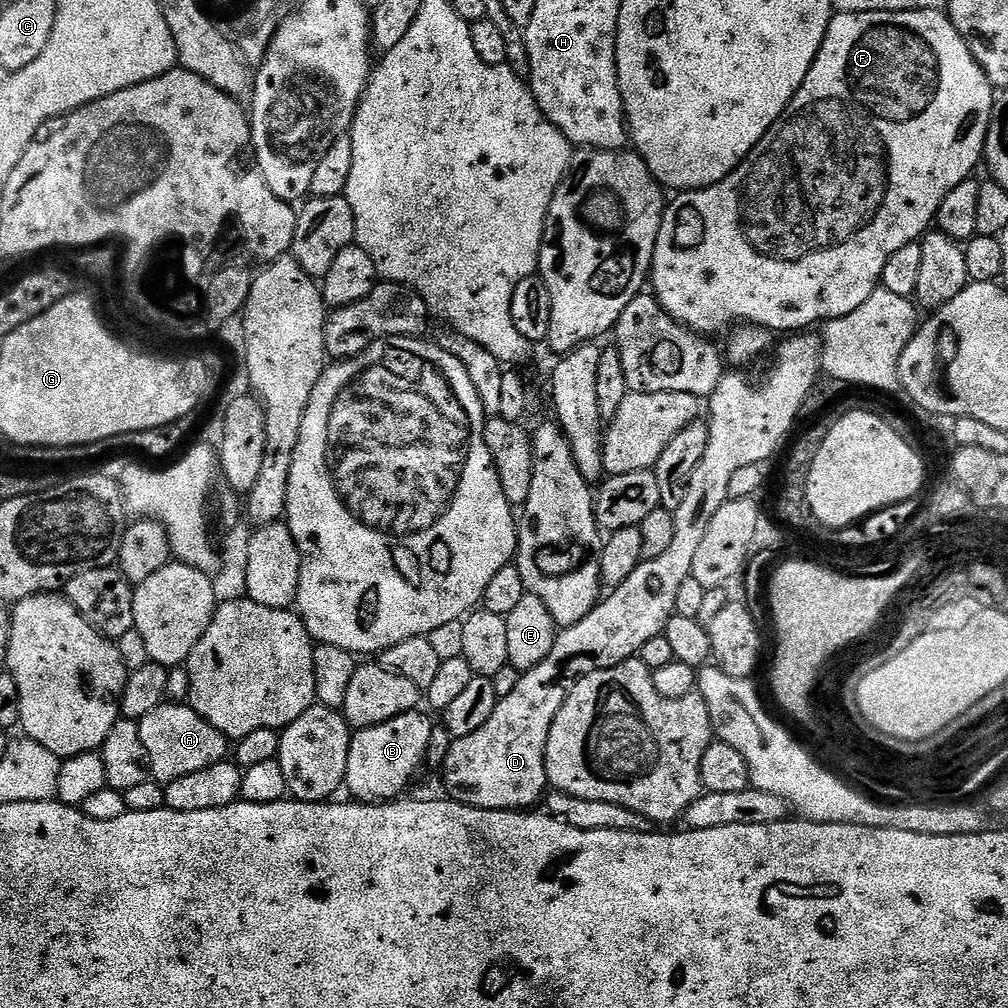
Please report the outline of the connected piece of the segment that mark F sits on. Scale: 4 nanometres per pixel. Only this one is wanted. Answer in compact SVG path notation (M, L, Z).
M927 8L909 12L836 12L810 66L810 74L806 74L806 82L802 82L798 94L794 94L778 122L768 128L758 146L754 146L748 157L722 182L711 184L708 188L681 191L673 195L676 196L673 200L671 197L654 246L651 291L679 324L701 334L713 334L719 328L727 329L737 322L761 324L776 334L795 334L816 326L812 324L819 325L854 314L854 310L858 310L858 306L862 306L862 302L881 287L880 279L882 270L886 270L886 261L897 250L902 250L902 246L917 243L935 225L946 194L950 194L958 182L969 179L979 164L981 167L993 103L993 86L962 34L958 34L947 11Z

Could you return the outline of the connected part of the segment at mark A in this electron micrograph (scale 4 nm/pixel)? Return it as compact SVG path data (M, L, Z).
M163 702L156 709L150 710L138 723L142 734L142 746L146 746L148 755L148 771L159 784L169 784L174 782L174 778L194 774L194 770L206 770L206 766L214 766L229 755L228 737L222 735L214 726L210 726L210 722L206 722L206 718L199 716L187 703Z

